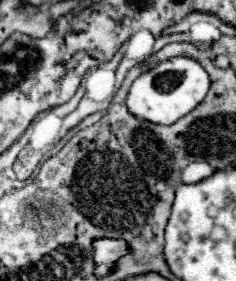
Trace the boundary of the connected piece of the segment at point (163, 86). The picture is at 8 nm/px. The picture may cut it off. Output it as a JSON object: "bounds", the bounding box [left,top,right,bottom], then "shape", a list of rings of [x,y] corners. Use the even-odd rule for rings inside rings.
{"bounds":[127,56,211,124],"shape":[[[187,56],[171,58],[143,72],[133,82],[129,96],[127,96],[127,108],[137,118],[143,118],[155,124],[173,124],[185,114],[189,114],[207,96],[209,86],[211,86],[211,78],[197,60],[187,58]]]}

